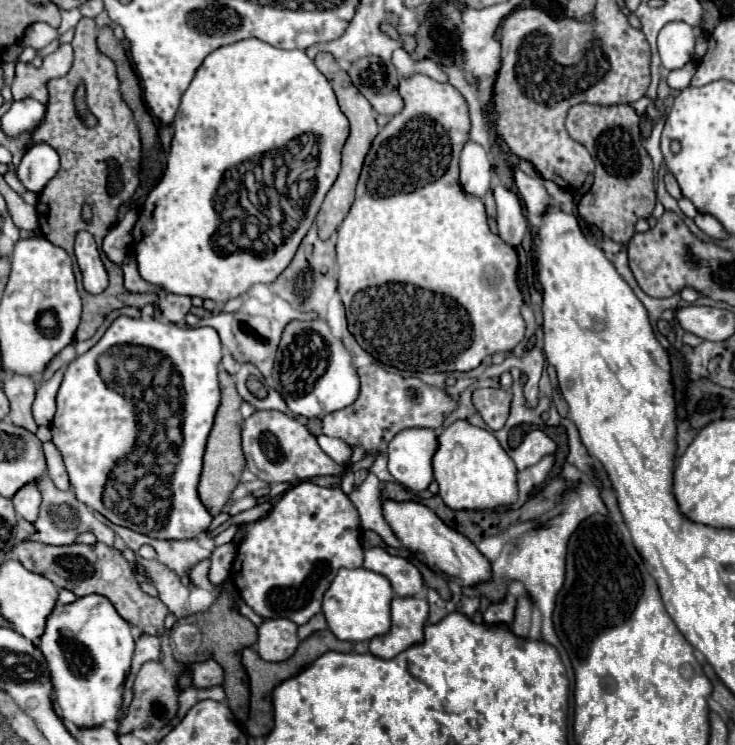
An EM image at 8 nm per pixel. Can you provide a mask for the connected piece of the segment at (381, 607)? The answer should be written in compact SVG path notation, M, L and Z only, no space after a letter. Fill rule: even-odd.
M341 568L331 588L323 596L323 614L327 618L329 630L339 640L363 642L375 636L383 636L391 628L391 600L395 598L391 582L367 568Z

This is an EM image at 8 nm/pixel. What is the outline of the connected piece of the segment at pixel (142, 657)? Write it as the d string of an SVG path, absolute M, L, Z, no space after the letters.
M143 634L143 636L137 640L137 646L135 646L131 676L137 674L137 670L141 668L141 664L145 664L145 662L149 662L149 660L159 660L159 656L161 656L161 650L159 650L159 646L157 646L157 638Z

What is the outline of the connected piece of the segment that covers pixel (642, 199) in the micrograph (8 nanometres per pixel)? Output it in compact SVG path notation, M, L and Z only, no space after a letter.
M577 104L569 110L567 130L595 160L593 186L577 202L579 216L585 222L595 224L613 242L627 244L635 232L635 222L639 218L649 218L655 208L653 164L641 144L639 116L629 104Z

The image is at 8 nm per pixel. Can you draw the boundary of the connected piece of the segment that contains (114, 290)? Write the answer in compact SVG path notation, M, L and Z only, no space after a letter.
M103 254L103 264L109 274L109 286L99 296L89 296L87 292L81 290L83 318L81 318L81 324L75 332L75 340L89 340L97 332L97 328L103 324L105 316L117 308L123 308L123 306L143 308L145 304L153 304L157 300L157 294L131 294L131 292L127 292L123 286L121 268L115 266L105 254Z

